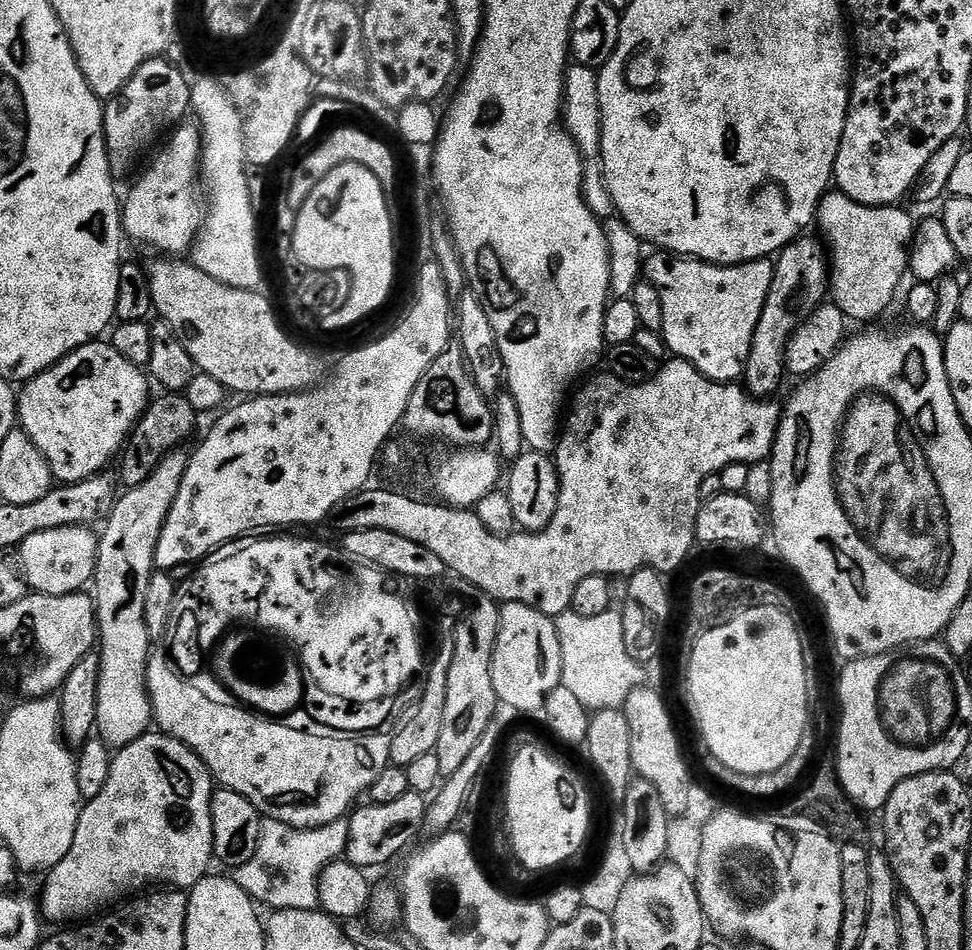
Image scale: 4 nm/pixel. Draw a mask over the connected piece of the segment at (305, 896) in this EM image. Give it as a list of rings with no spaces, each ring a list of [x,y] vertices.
[[[265,819],[260,825],[260,841],[254,858],[235,869],[234,879],[257,905],[265,904],[268,910],[313,910],[320,903],[318,886],[322,870],[347,851],[347,819],[321,828],[291,828],[277,820]]]

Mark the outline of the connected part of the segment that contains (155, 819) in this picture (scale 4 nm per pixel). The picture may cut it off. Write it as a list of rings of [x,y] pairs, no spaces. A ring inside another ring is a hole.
[[[149,730],[134,742],[127,744],[125,748],[119,749],[113,755],[112,765],[110,766],[110,778],[106,778],[106,786],[102,786],[102,794],[98,798],[87,801],[81,807],[80,817],[78,818],[78,830],[74,834],[74,846],[70,846],[70,854],[58,862],[47,873],[48,881],[44,884],[44,893],[38,896],[38,907],[41,917],[56,926],[68,926],[73,922],[83,921],[85,918],[92,918],[97,915],[99,908],[104,908],[107,904],[112,904],[115,900],[123,901],[127,892],[132,892],[135,888],[140,888],[143,884],[148,886],[171,886],[176,890],[190,890],[199,880],[203,880],[209,875],[211,864],[214,864],[212,851],[214,850],[214,826],[210,822],[210,802],[214,791],[214,781],[208,767],[182,742],[178,742],[173,736],[166,736],[159,730]]]

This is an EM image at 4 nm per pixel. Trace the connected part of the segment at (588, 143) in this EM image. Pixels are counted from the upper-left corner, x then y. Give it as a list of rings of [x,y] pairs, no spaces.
[[[573,63],[564,73],[563,80],[563,107],[562,125],[565,132],[571,136],[576,144],[580,157],[585,167],[583,169],[584,200],[588,208],[601,221],[608,222],[617,215],[614,202],[608,193],[608,187],[602,179],[602,172],[599,167],[590,168],[590,164],[596,164],[600,158],[600,103],[598,102],[598,72],[597,69],[587,68],[578,63]]]

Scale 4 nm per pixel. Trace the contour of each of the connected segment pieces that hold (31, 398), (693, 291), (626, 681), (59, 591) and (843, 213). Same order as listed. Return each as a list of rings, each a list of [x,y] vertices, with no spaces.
[[[93,342],[74,350],[53,368],[47,368],[19,389],[18,424],[32,439],[34,446],[42,450],[52,471],[53,481],[61,485],[77,484],[91,476],[101,475],[107,469],[104,467],[123,453],[132,429],[148,409],[148,384],[150,380],[145,369],[134,366],[134,362],[126,362],[126,358],[122,358],[111,343]]]
[[[663,250],[657,251],[656,256],[652,256],[643,261],[642,276],[647,283],[658,290],[658,298],[662,298],[662,322],[664,327],[662,335],[664,345],[668,348],[669,353],[677,360],[690,362],[701,372],[707,380],[717,380],[720,384],[731,384],[739,381],[746,370],[746,362],[750,358],[750,346],[754,342],[754,330],[758,330],[758,322],[762,318],[762,310],[766,306],[766,298],[770,294],[770,282],[774,282],[775,263],[771,259],[751,260],[745,264],[708,264],[704,260],[693,260],[686,256],[674,256]]]
[[[569,610],[555,617],[555,621],[562,646],[562,682],[566,690],[570,690],[589,713],[623,709],[626,698],[645,683],[645,669],[640,661],[626,654],[623,615],[609,610],[598,618],[582,618]]]
[[[88,526],[55,528],[30,534],[30,538],[23,540],[18,546],[18,555],[29,589],[41,596],[71,596],[87,589],[96,574],[98,536],[92,531]]]
[[[829,190],[824,193],[824,197],[820,200],[820,207],[816,209],[815,223],[820,224],[819,235],[822,237],[823,243],[826,245],[827,251],[830,253],[830,300],[831,303],[837,304],[839,308],[844,311],[844,315],[848,317],[849,321],[856,322],[856,320],[876,320],[888,307],[892,304],[892,299],[896,296],[896,291],[900,288],[900,283],[904,280],[904,275],[909,275],[909,255],[913,248],[913,240],[916,239],[917,221],[912,221],[912,216],[908,212],[903,212],[903,207],[889,206],[886,208],[871,208],[865,204],[854,202],[849,196],[845,196],[839,190]]]

